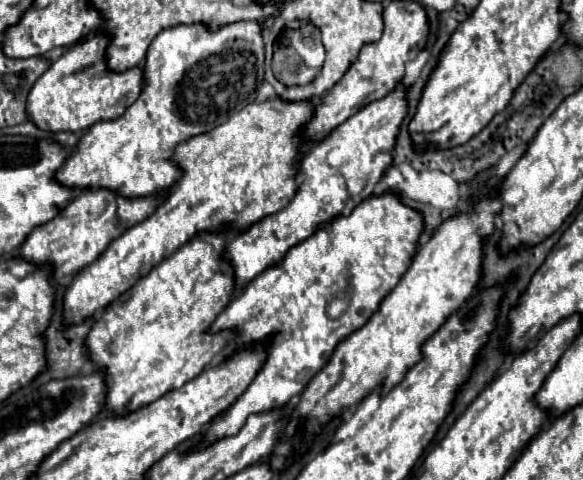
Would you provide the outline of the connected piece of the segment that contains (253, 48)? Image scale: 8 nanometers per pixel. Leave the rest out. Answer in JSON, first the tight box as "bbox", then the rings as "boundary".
{"bbox":[55,22,263,198],"boundary":[[[235,22],[217,32],[207,32],[203,24],[175,26],[163,30],[149,46],[143,64],[143,90],[139,98],[117,120],[97,122],[81,134],[75,150],[55,172],[55,180],[67,188],[107,188],[125,198],[143,198],[161,194],[175,184],[181,170],[171,162],[177,144],[205,134],[233,112],[249,104],[251,94],[263,84],[263,36],[259,22]]]}

